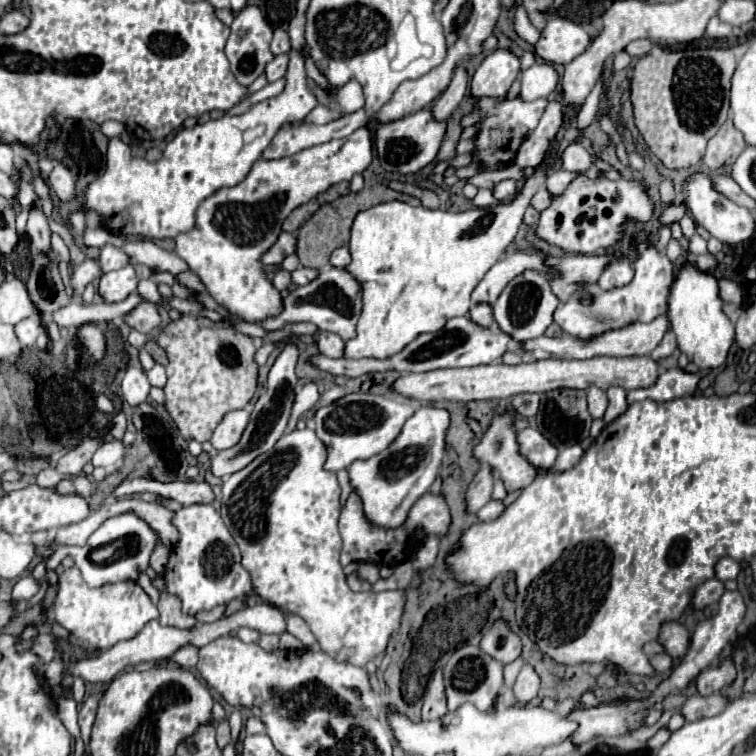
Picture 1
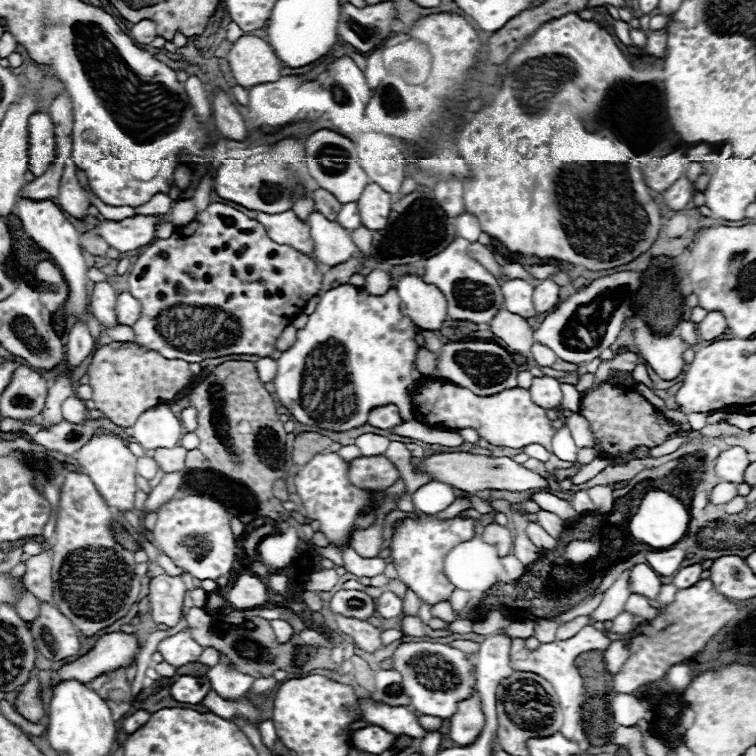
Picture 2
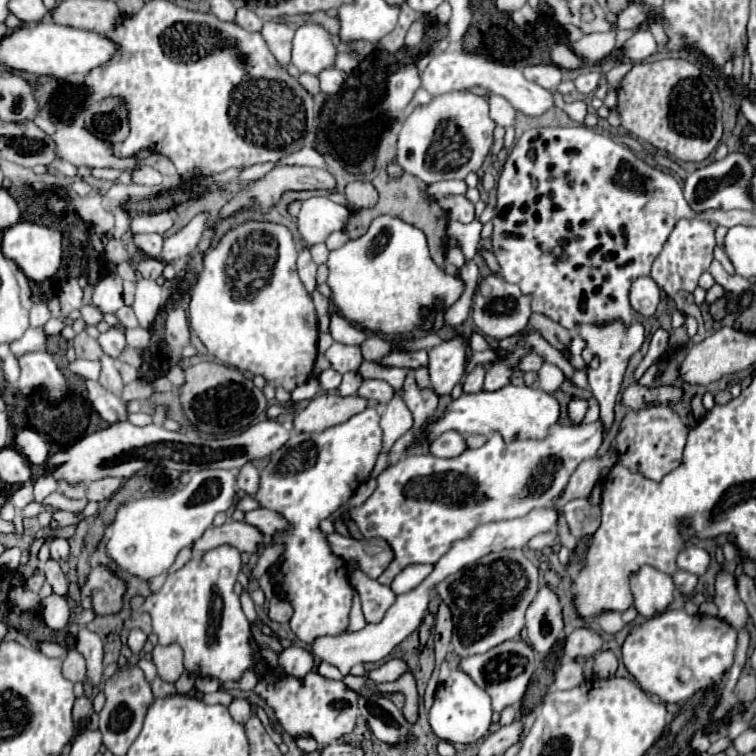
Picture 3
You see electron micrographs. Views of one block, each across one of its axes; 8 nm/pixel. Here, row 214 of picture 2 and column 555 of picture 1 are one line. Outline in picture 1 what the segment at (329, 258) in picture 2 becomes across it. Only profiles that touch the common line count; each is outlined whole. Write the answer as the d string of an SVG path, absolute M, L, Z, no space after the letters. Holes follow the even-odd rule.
M642 232L636 236L636 260L634 260L634 280L618 290L608 292L590 292L590 300L582 302L580 298L572 298L566 304L560 304L554 312L554 322L568 336L580 340L592 340L594 336L602 336L602 332L624 328L636 320L650 322L660 314L668 312L668 296L670 286L674 282L674 266L660 254L654 244L648 242L648 236Z

